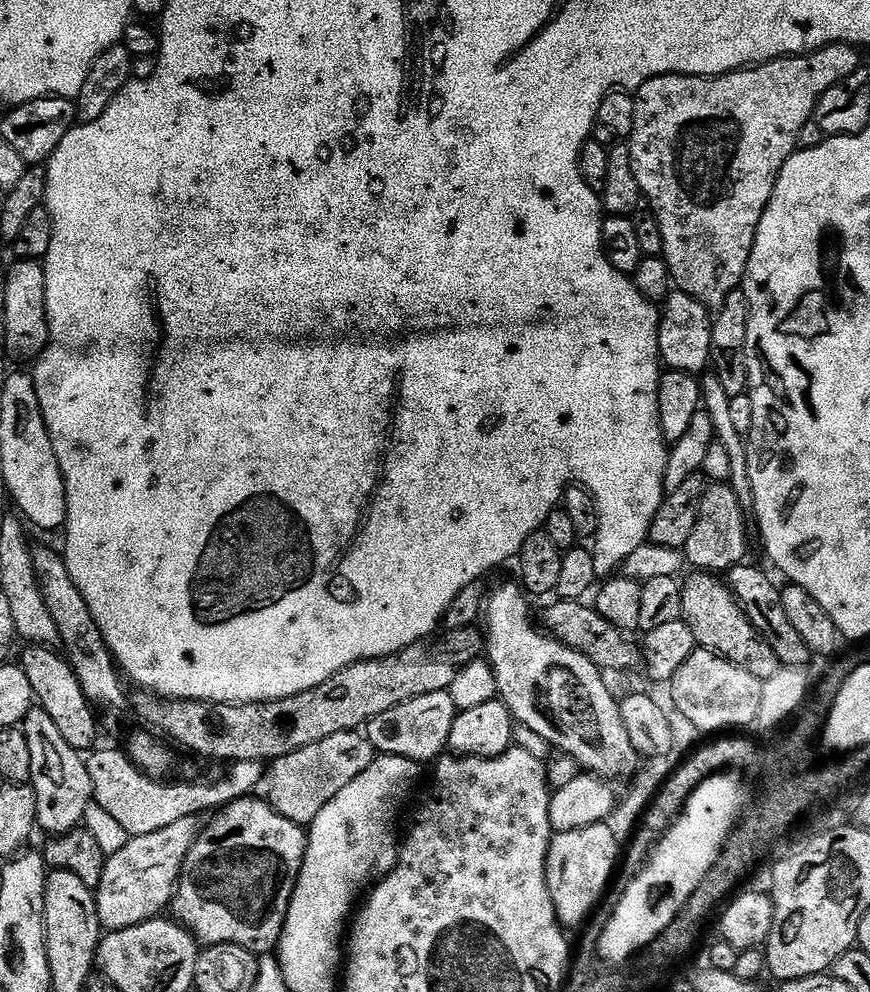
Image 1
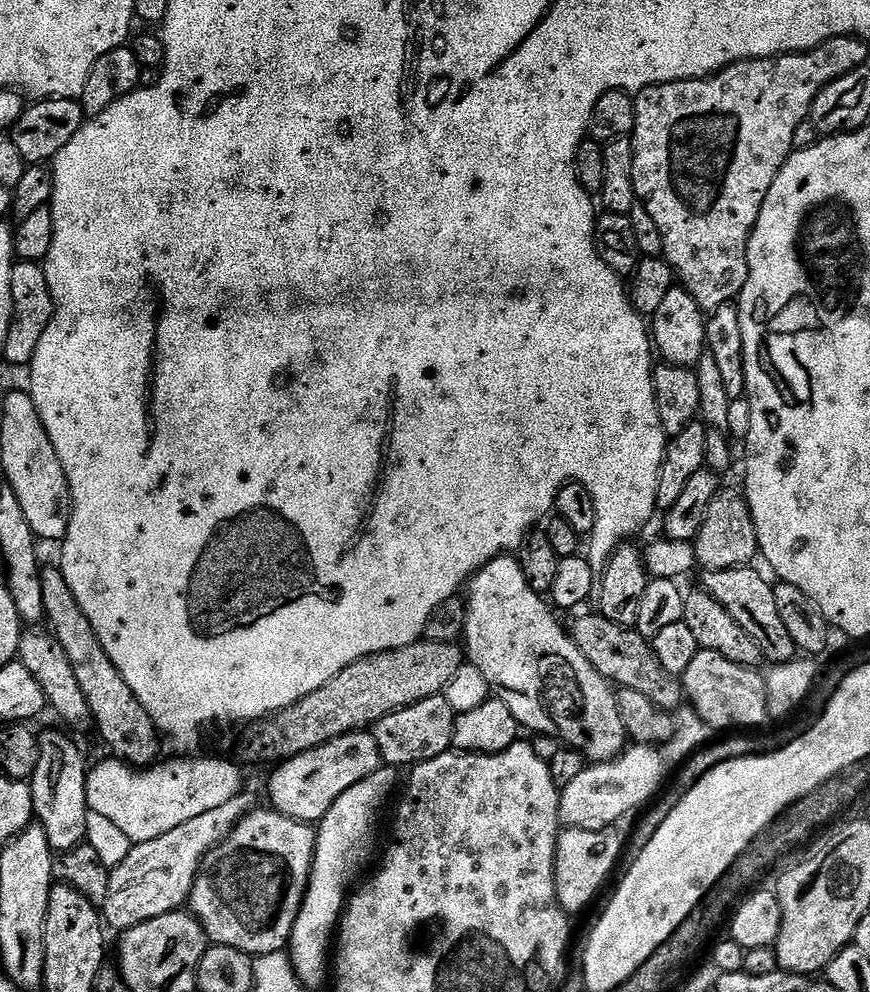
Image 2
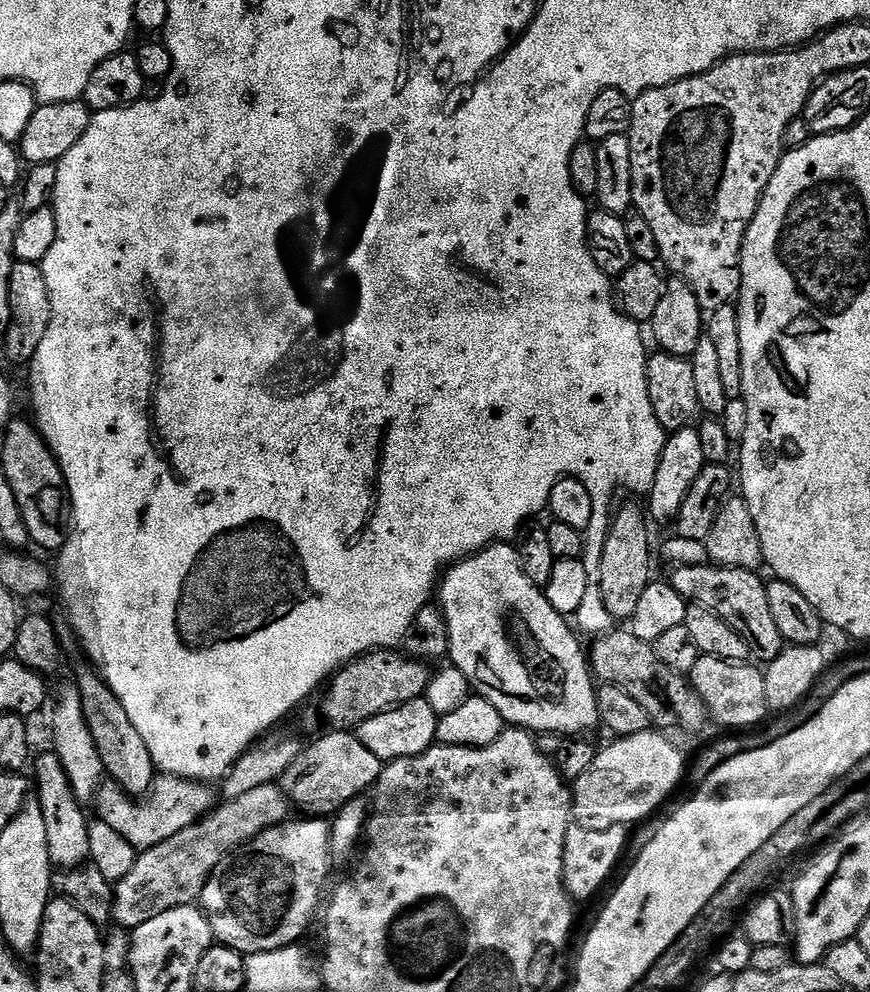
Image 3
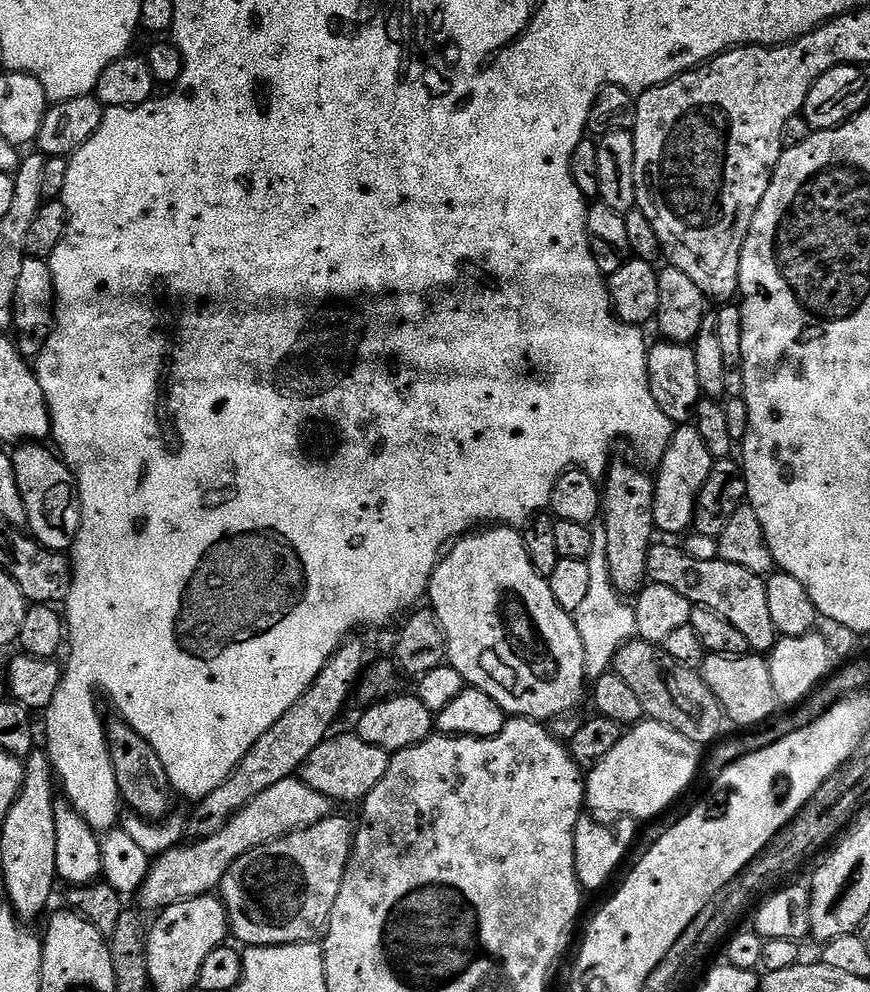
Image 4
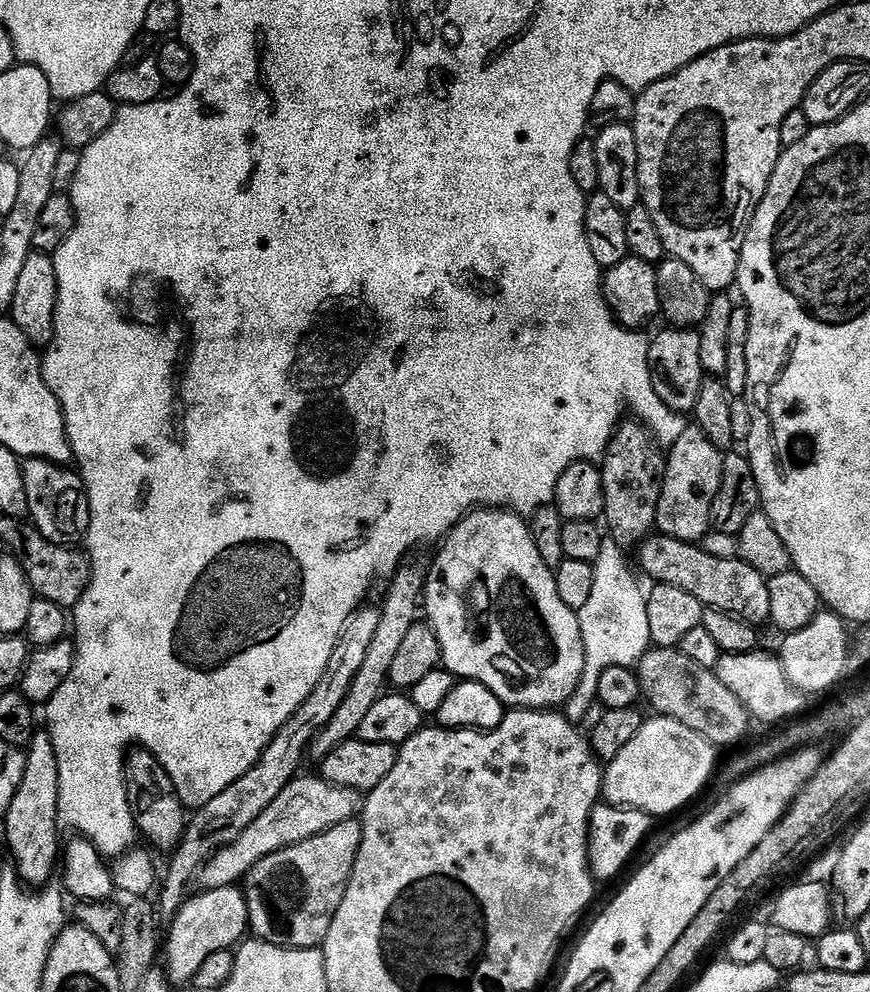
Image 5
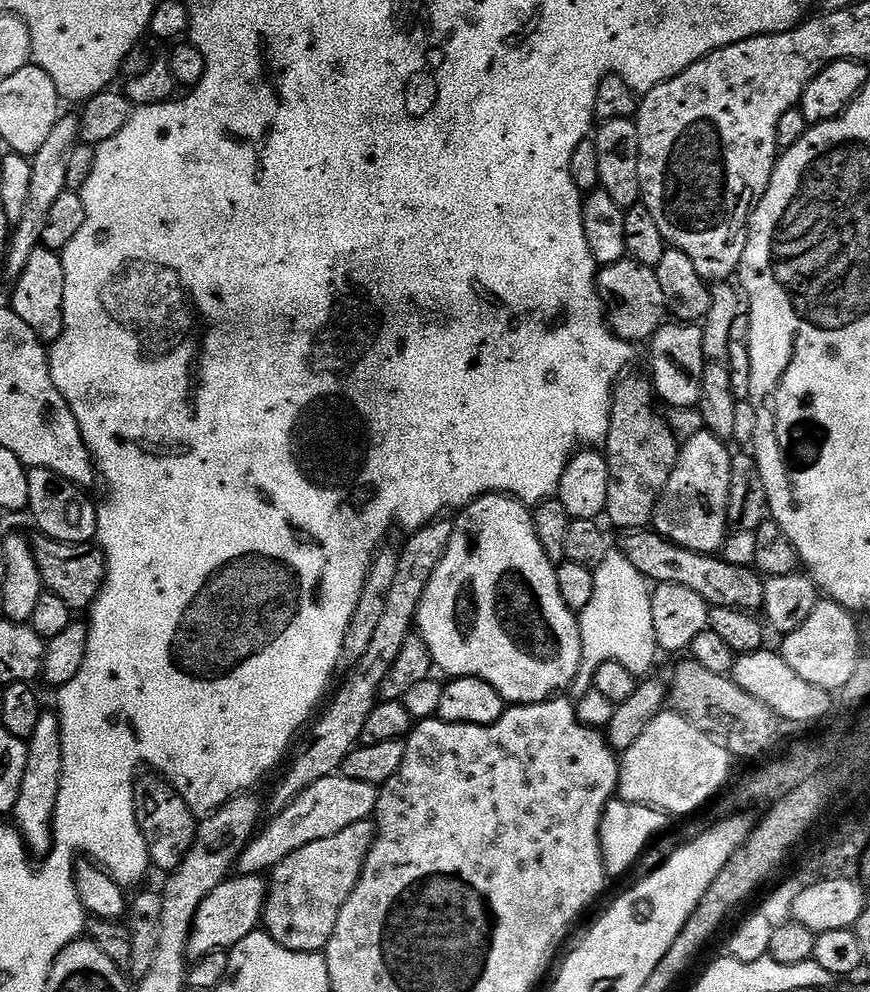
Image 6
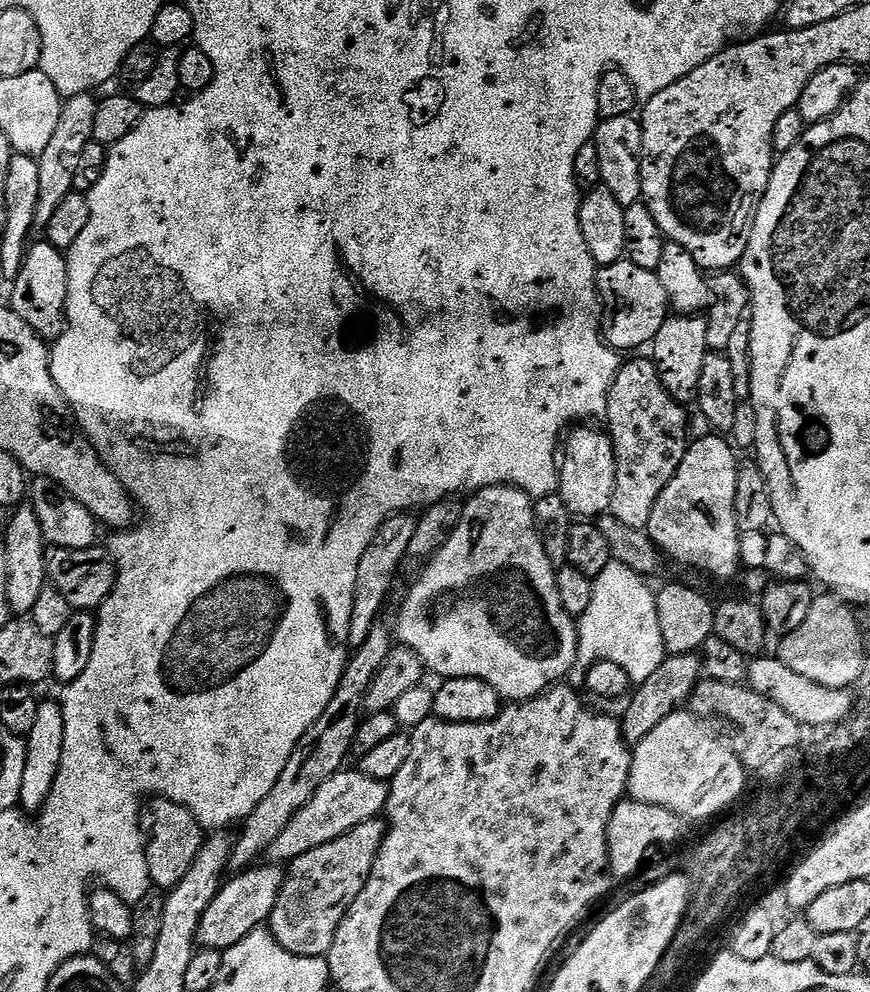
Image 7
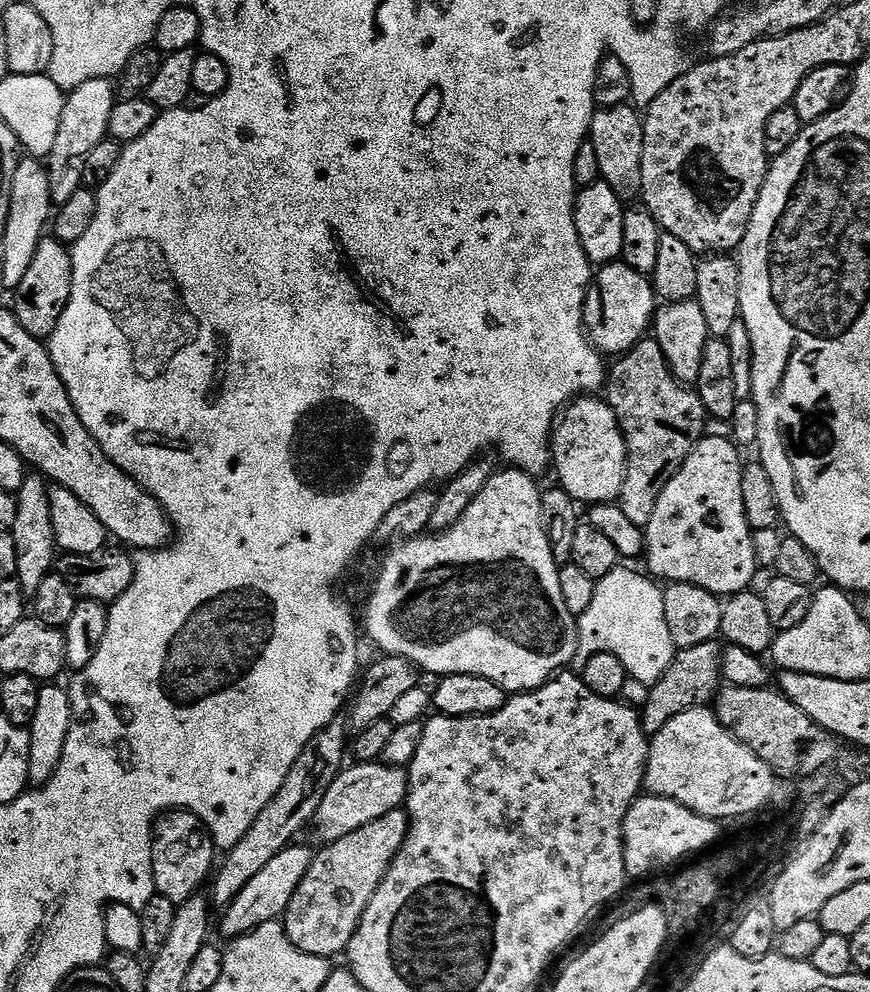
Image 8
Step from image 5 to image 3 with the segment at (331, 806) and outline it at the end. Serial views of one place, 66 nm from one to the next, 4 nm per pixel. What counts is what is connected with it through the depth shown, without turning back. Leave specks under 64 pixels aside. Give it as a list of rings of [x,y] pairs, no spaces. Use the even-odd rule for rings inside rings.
[[[279,783],[258,786],[224,803],[174,837],[137,855],[130,872],[114,884],[116,901],[112,914],[119,927],[131,930],[142,926],[142,922],[150,922],[150,918],[158,918],[158,914],[166,914],[166,910],[199,901],[210,874],[224,859],[240,845],[267,828],[283,824],[290,816],[290,801]]]

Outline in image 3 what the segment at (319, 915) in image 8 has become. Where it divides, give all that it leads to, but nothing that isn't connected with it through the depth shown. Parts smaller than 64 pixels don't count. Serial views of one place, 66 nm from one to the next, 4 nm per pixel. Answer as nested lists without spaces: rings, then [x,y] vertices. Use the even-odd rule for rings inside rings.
[[[289,818],[283,824],[276,824],[258,834],[247,844],[240,845],[212,871],[202,890],[199,903],[208,916],[212,935],[225,948],[233,948],[248,956],[259,952],[269,952],[279,948],[290,948],[301,943],[304,931],[312,924],[328,875],[332,872],[334,861],[332,826],[324,818]]]

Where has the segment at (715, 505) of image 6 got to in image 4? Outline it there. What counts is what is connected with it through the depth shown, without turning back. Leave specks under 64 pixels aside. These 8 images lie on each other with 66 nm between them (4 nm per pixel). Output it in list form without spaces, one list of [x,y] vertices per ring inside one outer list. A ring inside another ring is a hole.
[[[682,424],[673,431],[670,446],[654,472],[654,522],[661,533],[669,532],[670,535],[676,536],[679,532],[687,533],[693,527],[696,503],[700,491],[710,478],[713,463],[710,450],[706,450],[706,442],[702,442],[702,434],[698,434],[695,426]]]

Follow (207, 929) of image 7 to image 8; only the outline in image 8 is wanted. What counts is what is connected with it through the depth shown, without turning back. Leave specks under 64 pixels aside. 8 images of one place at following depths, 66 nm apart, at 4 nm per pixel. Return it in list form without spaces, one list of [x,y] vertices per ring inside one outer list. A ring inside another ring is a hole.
[[[300,842],[293,843],[278,858],[270,861],[270,866],[262,870],[255,878],[250,878],[246,886],[242,886],[242,894],[234,898],[234,902],[223,909],[220,920],[220,932],[227,938],[239,938],[248,932],[253,932],[258,926],[271,924],[283,917],[285,910],[290,906],[290,898],[298,890],[298,882],[306,878],[306,870],[310,870],[313,849],[303,848]]]

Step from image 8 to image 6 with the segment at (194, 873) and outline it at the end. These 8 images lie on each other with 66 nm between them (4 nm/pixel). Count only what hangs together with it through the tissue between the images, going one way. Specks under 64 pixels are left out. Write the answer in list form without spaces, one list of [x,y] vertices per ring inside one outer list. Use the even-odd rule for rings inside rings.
[[[159,774],[137,775],[136,789],[134,790],[134,814],[136,821],[140,827],[142,838],[146,842],[146,850],[148,851],[148,859],[153,869],[161,868],[164,874],[171,874],[176,871],[178,866],[182,866],[182,862],[186,858],[186,854],[190,854],[190,848],[194,846],[194,838],[198,827],[198,817],[196,813],[190,810],[190,806],[174,791],[171,784]]]

